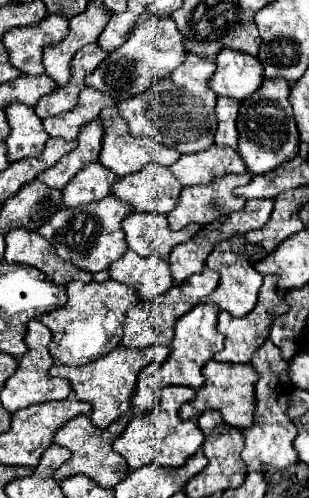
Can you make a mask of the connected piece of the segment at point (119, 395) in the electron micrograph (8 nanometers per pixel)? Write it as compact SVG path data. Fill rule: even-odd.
M152 345L152 347L144 347L144 349L124 349L124 347L116 347L114 351L110 351L108 355L104 355L102 359L96 359L92 363L86 363L82 367L66 367L66 365L52 365L48 375L50 377L62 377L66 381L70 381L72 385L72 393L76 395L78 401L86 401L92 405L92 413L90 413L90 421L96 427L106 429L112 421L116 421L122 415L130 413L130 397L134 393L136 387L136 377L138 371L152 363L152 361L164 361L168 355L168 349L162 345Z

